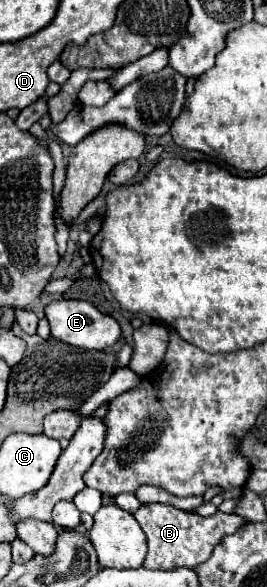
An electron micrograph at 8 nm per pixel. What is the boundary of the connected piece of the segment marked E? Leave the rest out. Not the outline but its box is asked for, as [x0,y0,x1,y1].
[46,300,120,350]

